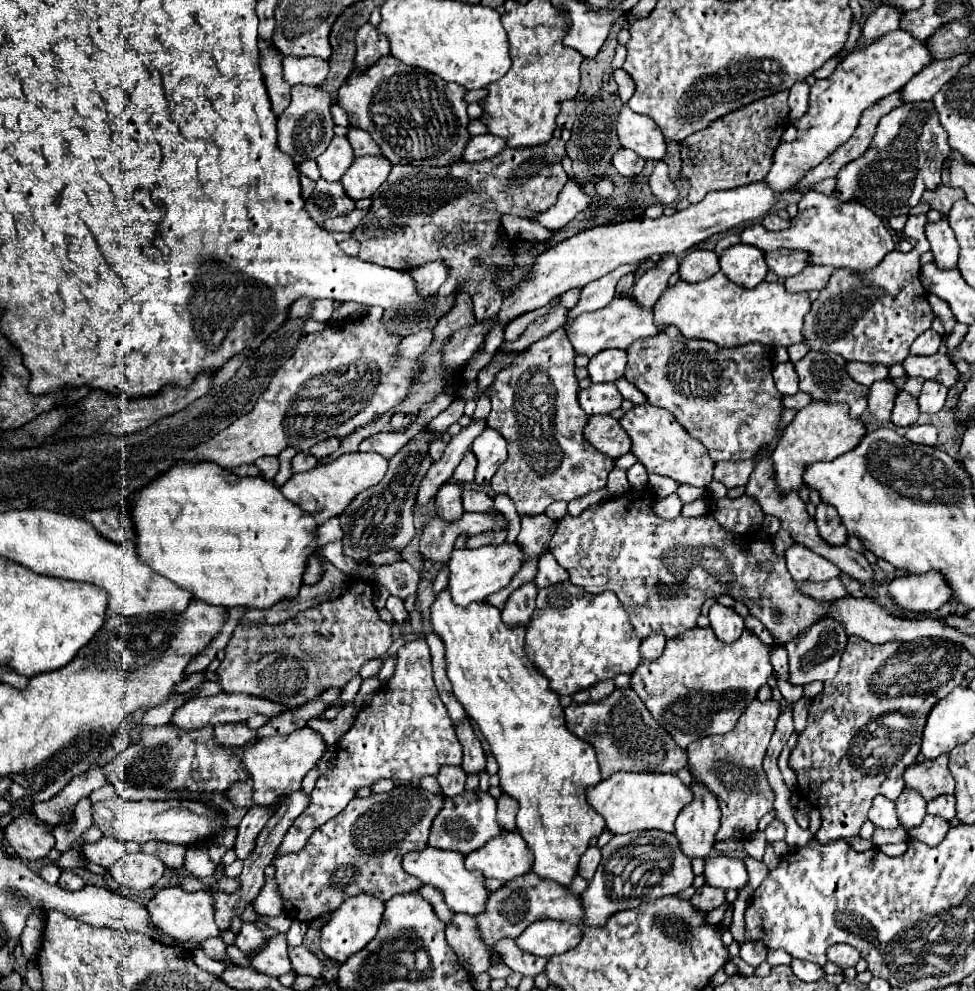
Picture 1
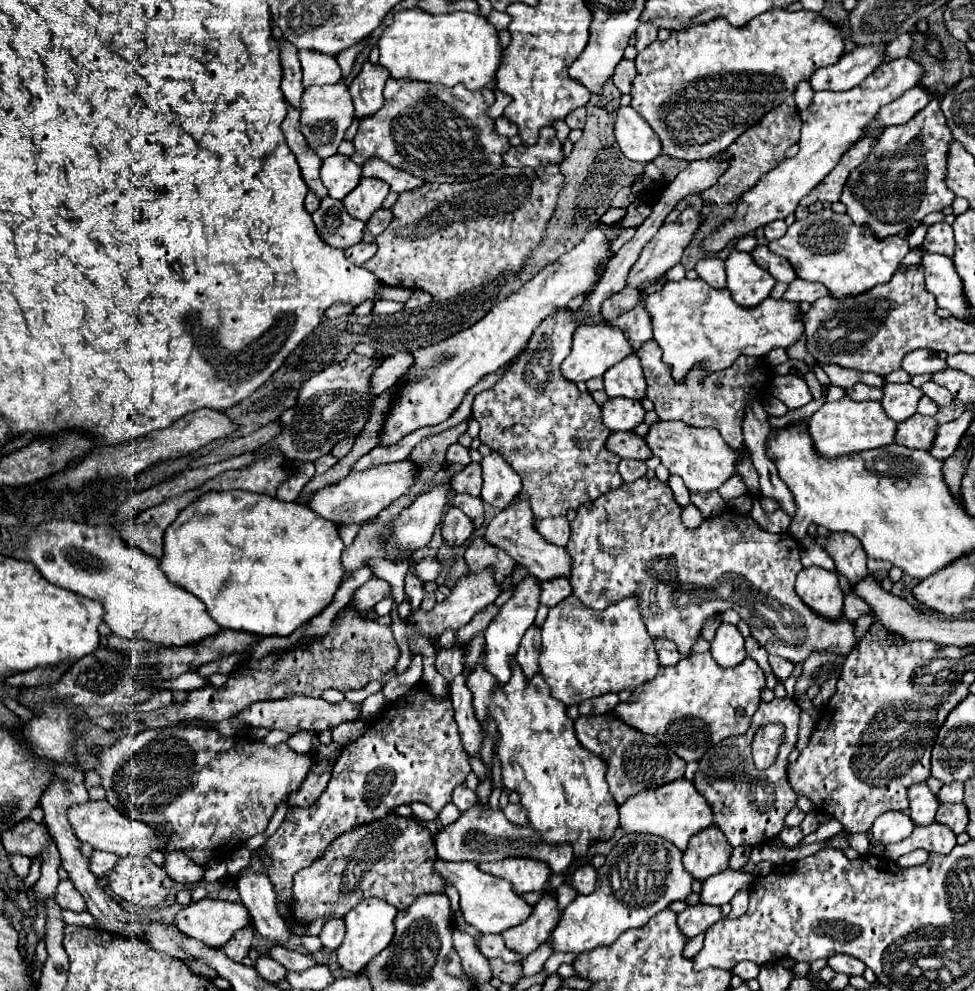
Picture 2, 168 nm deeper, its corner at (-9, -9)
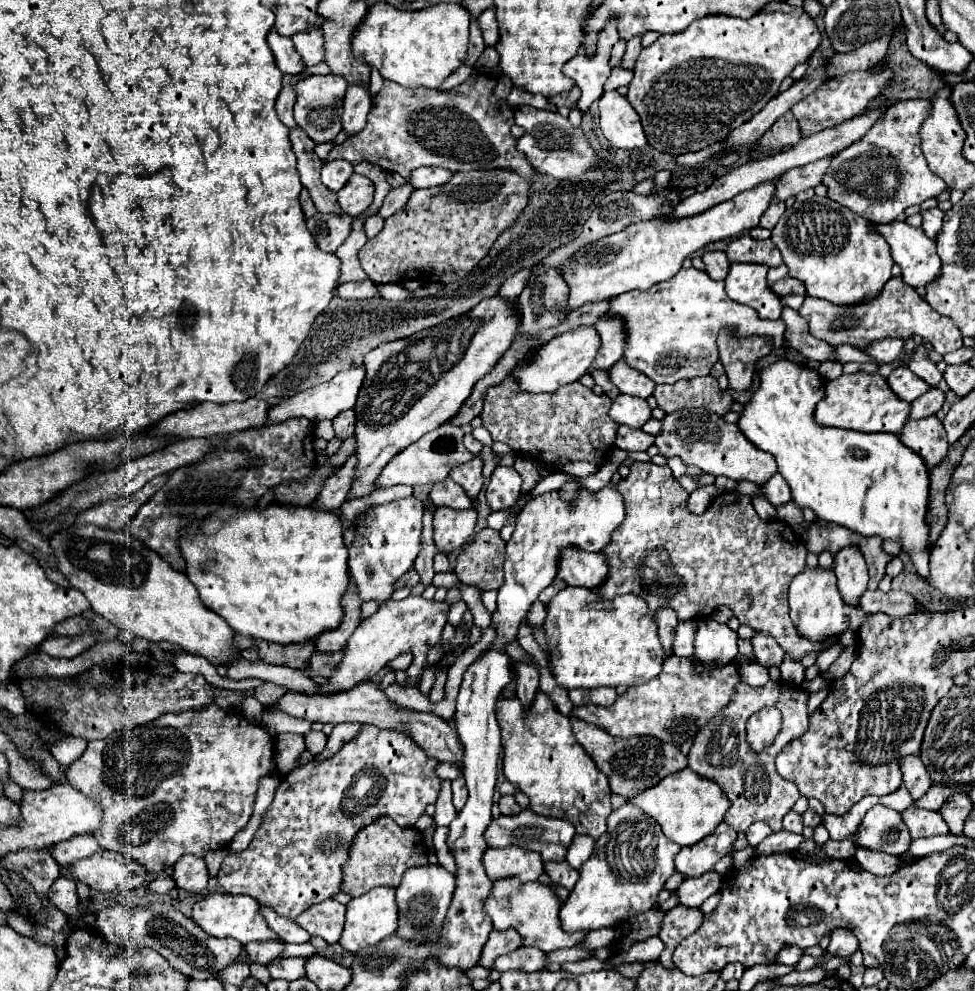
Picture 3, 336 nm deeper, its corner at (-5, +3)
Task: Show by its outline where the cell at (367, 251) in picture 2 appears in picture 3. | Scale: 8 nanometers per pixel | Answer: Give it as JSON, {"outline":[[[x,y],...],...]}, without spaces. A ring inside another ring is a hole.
{"outline":[[[375,214],[375,216],[367,218],[367,222],[365,222],[365,232],[367,232],[367,238],[377,236],[377,234],[381,232],[381,228],[383,228],[383,222],[385,222],[385,220],[383,220],[379,214]]]}

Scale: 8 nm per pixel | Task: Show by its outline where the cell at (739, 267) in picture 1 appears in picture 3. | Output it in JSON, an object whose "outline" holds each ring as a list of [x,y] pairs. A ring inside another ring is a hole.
{"outline":[[[731,264],[725,292],[731,300],[755,308],[763,320],[777,320],[783,304],[767,286],[767,270],[761,264]]]}

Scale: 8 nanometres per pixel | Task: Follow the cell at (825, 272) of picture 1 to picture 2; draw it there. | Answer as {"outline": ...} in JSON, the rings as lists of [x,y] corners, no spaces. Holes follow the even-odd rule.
{"outline":[[[795,280],[789,284],[789,290],[785,292],[783,300],[787,302],[815,302],[823,296],[827,296],[829,290],[823,286],[823,284],[817,284],[817,282],[805,282],[805,280]]]}

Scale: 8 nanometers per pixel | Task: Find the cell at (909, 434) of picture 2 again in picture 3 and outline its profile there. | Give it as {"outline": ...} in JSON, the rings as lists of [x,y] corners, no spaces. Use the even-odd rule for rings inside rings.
{"outline":[[[929,416],[925,420],[907,420],[899,434],[899,440],[917,452],[925,460],[927,468],[941,464],[949,448],[945,428],[937,416]]]}

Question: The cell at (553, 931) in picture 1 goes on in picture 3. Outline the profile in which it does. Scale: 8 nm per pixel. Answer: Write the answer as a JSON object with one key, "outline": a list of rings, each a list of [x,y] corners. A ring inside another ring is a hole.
{"outline":[[[623,804],[621,808],[615,808],[607,820],[607,832],[595,840],[595,848],[593,848],[591,858],[579,868],[579,880],[577,880],[575,888],[571,890],[569,898],[565,900],[565,904],[561,906],[559,918],[561,918],[563,928],[567,932],[577,932],[577,930],[589,932],[589,930],[603,928],[603,926],[617,926],[617,924],[621,924],[641,912],[651,910],[665,880],[675,872],[673,858],[677,856],[679,850],[681,850],[681,846],[667,840],[665,834],[661,832],[659,824],[651,816],[641,812],[637,806]],[[607,850],[613,850],[613,854],[617,856],[617,858],[613,856],[613,868],[611,868],[607,856],[601,856],[601,854],[607,854]]]}

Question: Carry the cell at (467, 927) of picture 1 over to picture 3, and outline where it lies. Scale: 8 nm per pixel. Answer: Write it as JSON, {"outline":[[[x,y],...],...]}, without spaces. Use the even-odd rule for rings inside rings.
{"outline":[[[521,946],[513,954],[501,956],[495,960],[495,968],[499,972],[507,970],[523,970],[523,972],[537,972],[547,966],[547,956],[539,948]]]}

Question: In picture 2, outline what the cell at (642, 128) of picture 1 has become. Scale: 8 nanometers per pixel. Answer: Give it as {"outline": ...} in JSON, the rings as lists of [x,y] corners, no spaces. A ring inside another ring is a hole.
{"outline":[[[619,108],[615,120],[615,138],[621,152],[635,162],[653,162],[661,154],[661,140],[657,140],[653,128],[631,108]]]}

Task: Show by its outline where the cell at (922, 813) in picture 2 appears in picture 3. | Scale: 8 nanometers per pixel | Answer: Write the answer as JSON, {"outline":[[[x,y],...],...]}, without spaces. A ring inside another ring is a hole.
{"outline":[[[905,756],[901,760],[901,772],[903,772],[903,784],[907,786],[913,800],[919,800],[931,786],[931,778],[921,762],[919,756]]]}

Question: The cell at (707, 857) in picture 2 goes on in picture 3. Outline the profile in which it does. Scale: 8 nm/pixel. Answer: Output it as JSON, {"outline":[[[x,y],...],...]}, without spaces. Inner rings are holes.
{"outline":[[[723,822],[721,826],[717,826],[713,834],[709,834],[701,842],[681,848],[679,856],[675,858],[675,870],[681,872],[685,878],[701,876],[713,870],[713,866],[725,854],[733,852],[735,840],[737,840],[737,832]]]}

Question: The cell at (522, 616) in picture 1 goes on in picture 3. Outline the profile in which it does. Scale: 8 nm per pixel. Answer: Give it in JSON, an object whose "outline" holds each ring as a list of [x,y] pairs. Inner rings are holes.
{"outline":[[[517,662],[515,670],[517,670],[517,680],[515,680],[515,684],[517,684],[517,698],[527,708],[533,702],[533,696],[537,696],[539,670],[533,664],[525,664],[525,662]]]}

